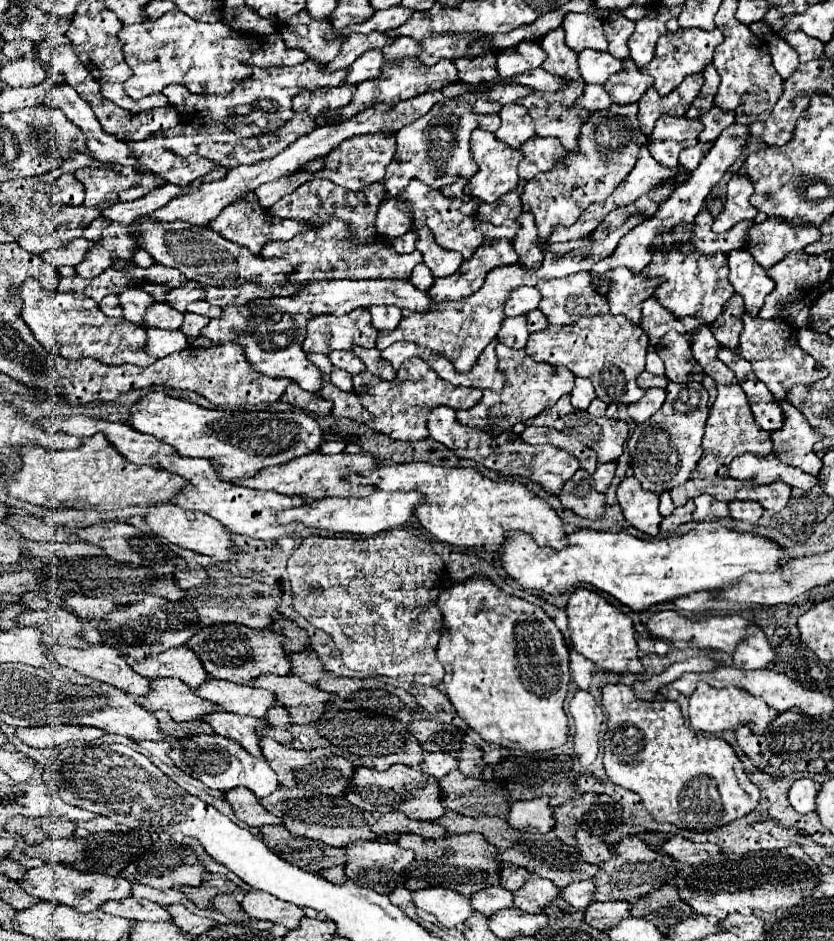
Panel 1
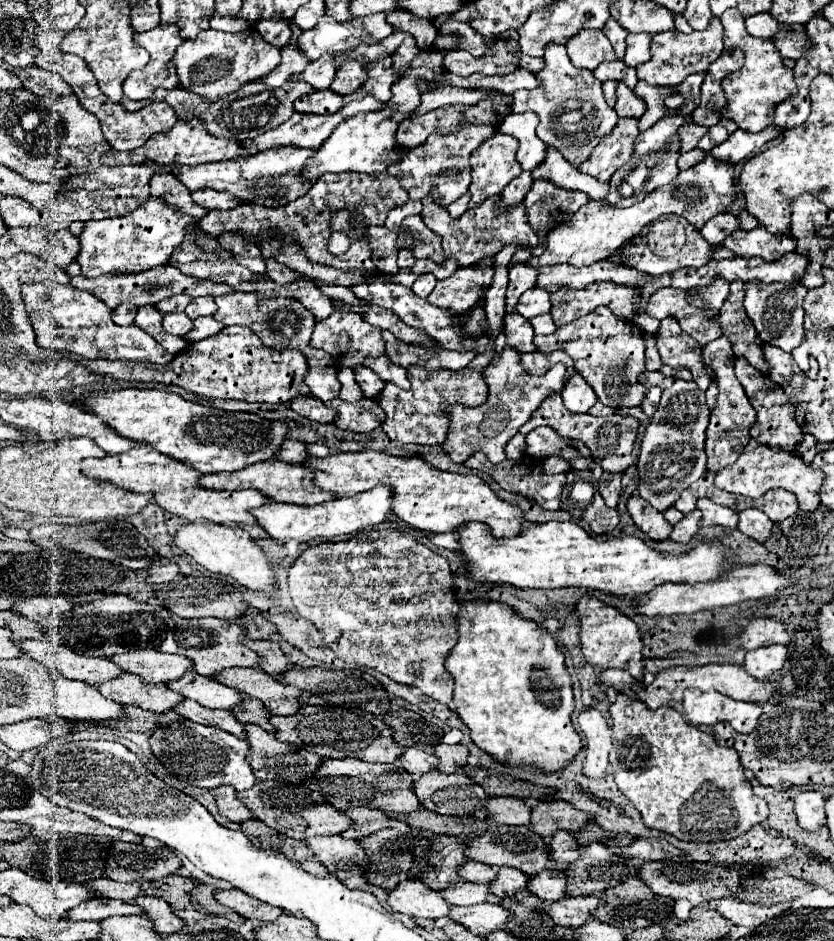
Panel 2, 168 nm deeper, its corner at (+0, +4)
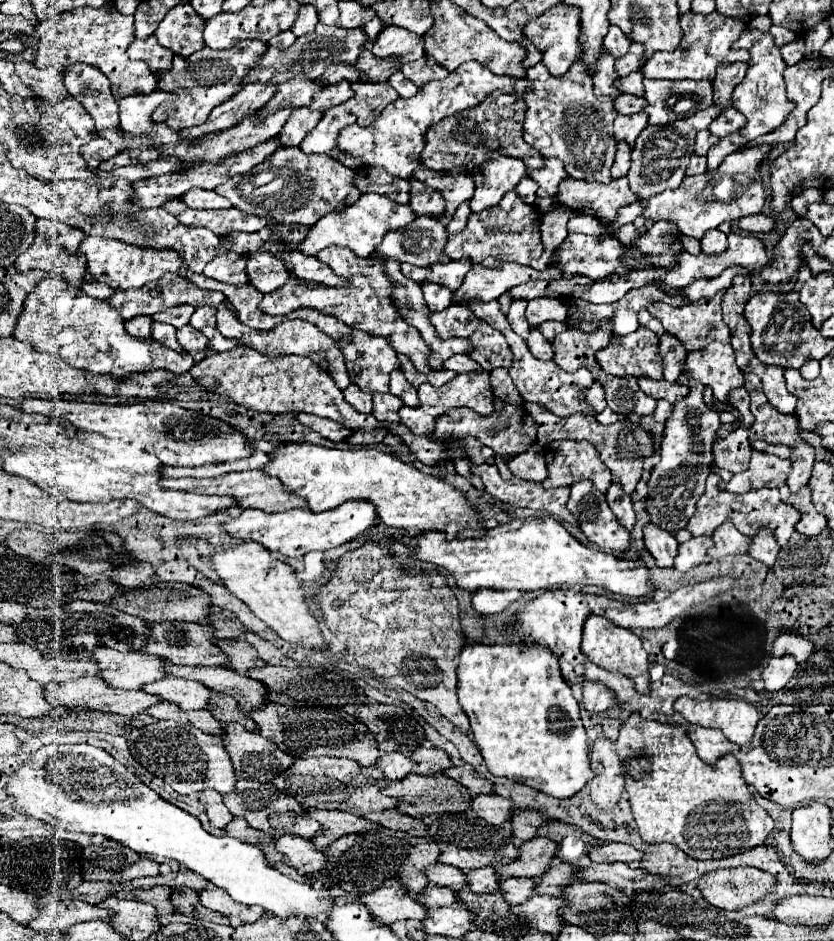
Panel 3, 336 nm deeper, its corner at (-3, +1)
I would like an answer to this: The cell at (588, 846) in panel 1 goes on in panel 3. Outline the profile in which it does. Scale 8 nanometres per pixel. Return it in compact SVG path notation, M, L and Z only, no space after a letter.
M533 837L519 845L521 855L513 863L495 865L499 877L541 877L555 857L557 845L545 837Z

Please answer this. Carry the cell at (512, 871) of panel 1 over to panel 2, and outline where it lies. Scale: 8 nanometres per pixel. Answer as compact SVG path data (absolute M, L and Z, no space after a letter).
M468 860L460 868L460 876L464 880L478 882L478 884L490 884L490 882L494 882L494 876L496 874L498 874L498 868L496 866L488 866L488 864L474 862L474 860Z

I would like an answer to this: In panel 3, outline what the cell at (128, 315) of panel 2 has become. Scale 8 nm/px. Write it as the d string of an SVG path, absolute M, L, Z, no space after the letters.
M133 317L129 321L125 321L125 329L129 335L133 337L141 337L141 339L147 339L149 337L149 331L151 331L151 319L149 317Z

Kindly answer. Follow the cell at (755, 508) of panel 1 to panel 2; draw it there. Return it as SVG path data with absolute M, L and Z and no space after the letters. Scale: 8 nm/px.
M750 508L746 512L738 512L738 530L744 532L746 536L750 536L750 538L762 542L762 544L770 536L772 526L774 526L772 520L756 508Z

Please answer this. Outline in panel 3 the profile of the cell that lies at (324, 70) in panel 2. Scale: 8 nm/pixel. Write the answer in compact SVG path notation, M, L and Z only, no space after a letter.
M303 77L289 79L289 81L285 81L277 87L273 99L261 109L259 117L265 117L265 115L269 115L273 111L279 111L279 109L285 109L285 107L291 107L291 109L307 107L311 103L313 95L319 89L321 87L315 81L309 81L309 79L303 79Z

